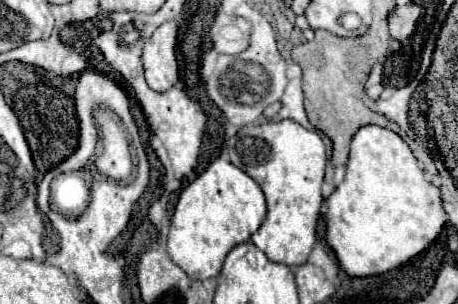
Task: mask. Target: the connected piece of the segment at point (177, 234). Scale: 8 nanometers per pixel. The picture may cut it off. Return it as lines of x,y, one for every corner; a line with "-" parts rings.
217,157
195,181
191,181
179,195
171,217
171,229
167,239
167,253
175,265
179,265
193,279
209,279
217,277
227,253
239,245
251,241
251,235
261,227
267,215
265,197
261,187
239,167
235,167
227,157

